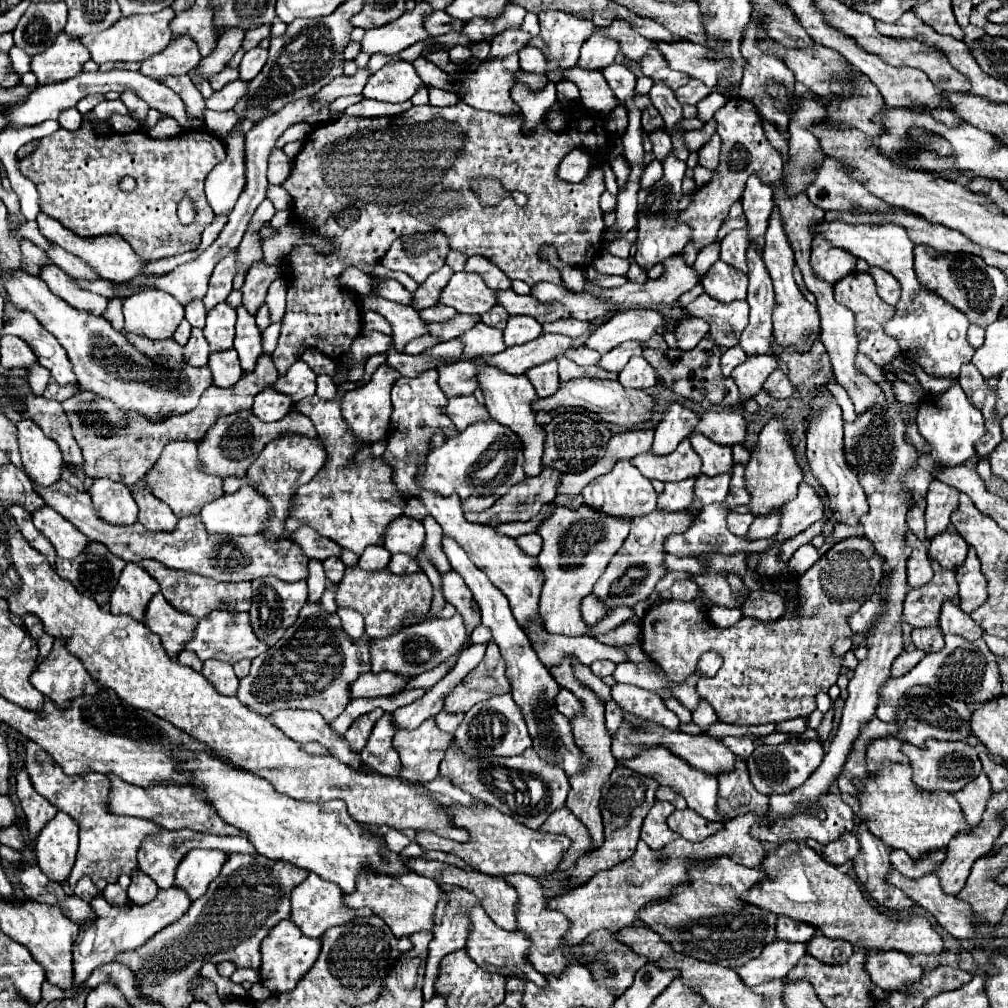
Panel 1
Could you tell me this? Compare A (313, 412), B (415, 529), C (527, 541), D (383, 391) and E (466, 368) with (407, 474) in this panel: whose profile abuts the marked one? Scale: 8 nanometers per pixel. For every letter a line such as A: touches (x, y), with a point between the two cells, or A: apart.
A: touches (392, 478)
B: apart
C: apart
D: touches (392, 406)
E: touches (439, 385)

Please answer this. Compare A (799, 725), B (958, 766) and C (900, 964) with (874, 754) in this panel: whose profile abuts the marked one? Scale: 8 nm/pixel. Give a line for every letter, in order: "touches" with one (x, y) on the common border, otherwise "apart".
A: apart
B: touches (903, 753)
C: apart

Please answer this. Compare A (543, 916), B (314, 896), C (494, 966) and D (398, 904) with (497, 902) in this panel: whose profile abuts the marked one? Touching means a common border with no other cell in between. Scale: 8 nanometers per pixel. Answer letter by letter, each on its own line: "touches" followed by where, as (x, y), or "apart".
A: touches (516, 902)
B: apart
C: touches (493, 921)
D: touches (428, 877)

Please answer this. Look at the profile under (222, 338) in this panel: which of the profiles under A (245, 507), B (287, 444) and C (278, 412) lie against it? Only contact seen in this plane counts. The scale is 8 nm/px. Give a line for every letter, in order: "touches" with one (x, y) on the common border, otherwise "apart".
A: apart
B: apart
C: apart

